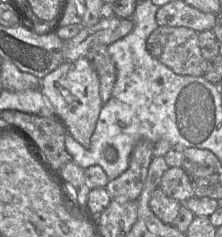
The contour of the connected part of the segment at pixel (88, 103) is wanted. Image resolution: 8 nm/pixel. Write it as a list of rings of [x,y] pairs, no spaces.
[[[86,57],[75,61],[64,61],[41,79],[39,89],[68,133],[82,146],[89,148],[103,106],[99,76],[90,61]]]

